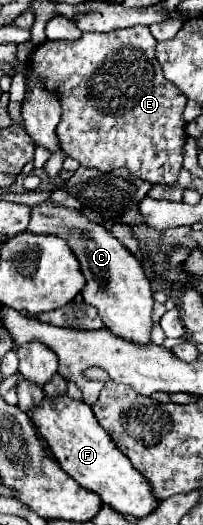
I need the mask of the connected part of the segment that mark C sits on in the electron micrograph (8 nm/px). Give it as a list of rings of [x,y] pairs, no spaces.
[[[42,202],[38,206],[32,206],[32,218],[30,218],[28,230],[32,234],[58,236],[68,242],[86,278],[86,284],[80,294],[86,304],[92,304],[98,308],[100,318],[104,320],[106,328],[112,334],[136,344],[150,342],[152,304],[154,304],[150,282],[144,274],[142,262],[134,254],[130,254],[128,248],[124,248],[106,226],[88,220],[82,210],[66,208],[54,202]]]

